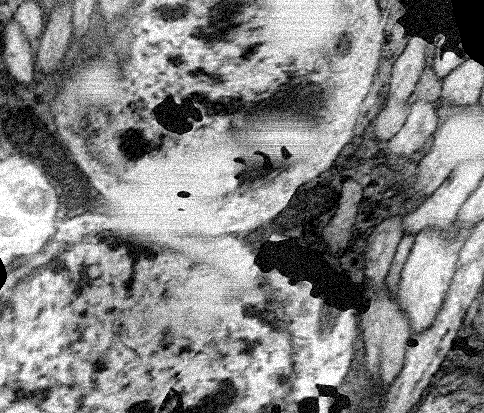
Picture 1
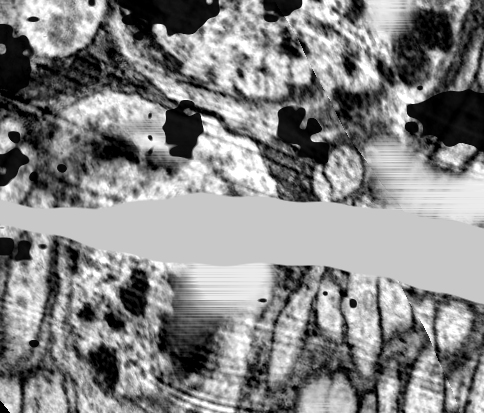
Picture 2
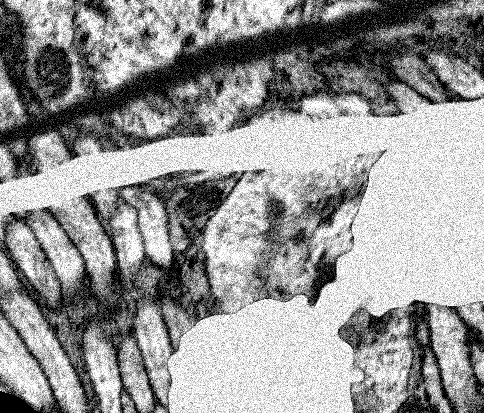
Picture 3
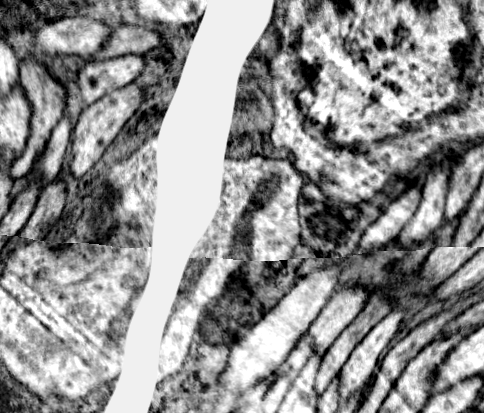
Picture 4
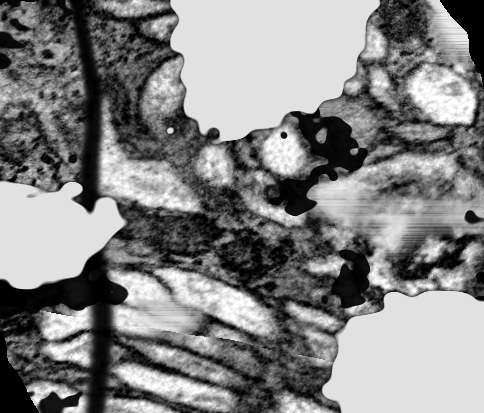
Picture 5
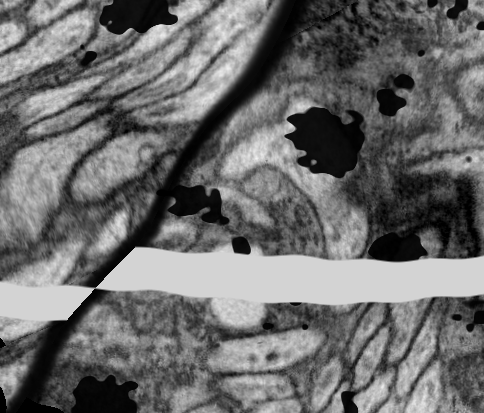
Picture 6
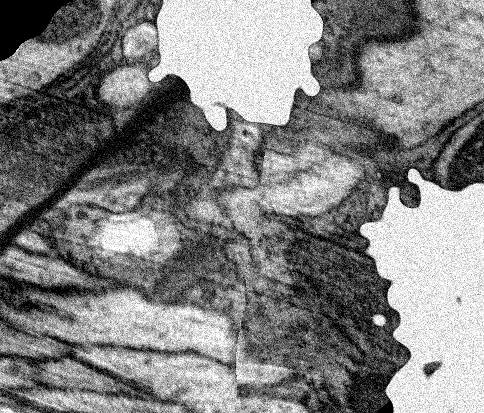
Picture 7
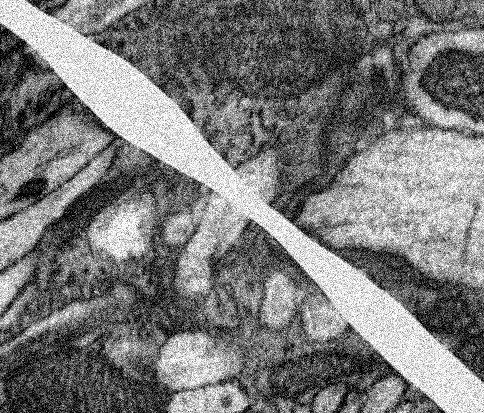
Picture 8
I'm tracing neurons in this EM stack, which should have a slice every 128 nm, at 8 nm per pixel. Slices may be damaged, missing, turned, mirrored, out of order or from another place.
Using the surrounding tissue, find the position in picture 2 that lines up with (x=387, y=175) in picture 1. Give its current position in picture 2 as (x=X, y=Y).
(x=331, y=312)

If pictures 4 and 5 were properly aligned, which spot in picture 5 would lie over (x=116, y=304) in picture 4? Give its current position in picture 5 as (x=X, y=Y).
(x=113, y=159)

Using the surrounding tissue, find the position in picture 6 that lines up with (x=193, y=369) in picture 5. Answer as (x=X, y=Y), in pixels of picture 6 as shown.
(x=132, y=88)

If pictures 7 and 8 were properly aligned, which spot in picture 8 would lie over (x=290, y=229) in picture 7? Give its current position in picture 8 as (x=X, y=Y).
(x=289, y=114)

